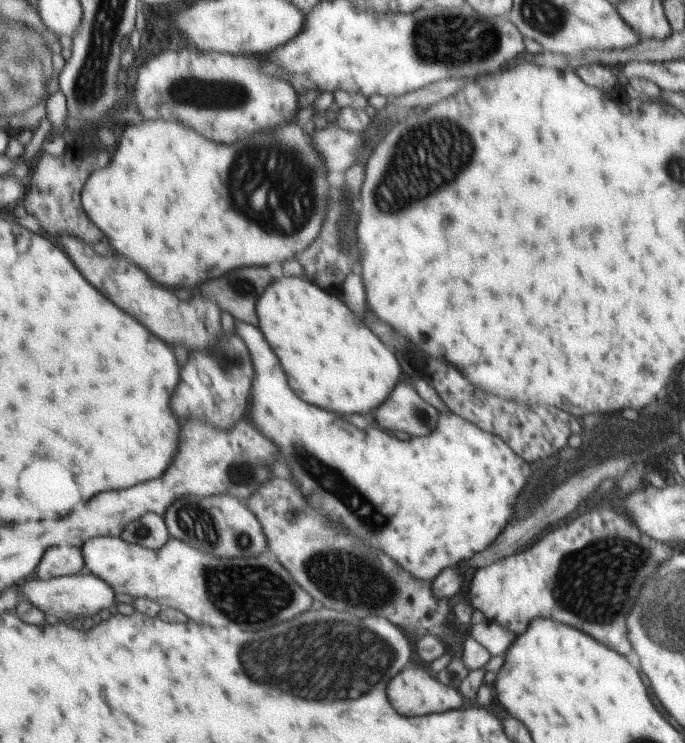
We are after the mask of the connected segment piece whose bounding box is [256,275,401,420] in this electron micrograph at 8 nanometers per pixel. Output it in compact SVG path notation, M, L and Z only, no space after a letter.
M281 276L271 278L271 284L261 294L256 304L259 314L259 326L269 336L269 344L273 344L273 352L281 356L281 364L285 364L289 372L289 382L296 393L311 404L331 408L339 414L359 414L370 420L373 408L379 406L387 394L395 387L399 378L399 364L395 356L367 330L358 318L353 318L345 304L329 289L321 288L316 282L297 276Z

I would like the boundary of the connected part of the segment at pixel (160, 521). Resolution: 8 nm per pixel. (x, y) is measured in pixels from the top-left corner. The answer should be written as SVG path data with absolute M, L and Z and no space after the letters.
M148 514L143 518L145 520L139 519L131 523L121 537L127 542L143 545L145 548L155 550L163 548L171 538L164 517Z

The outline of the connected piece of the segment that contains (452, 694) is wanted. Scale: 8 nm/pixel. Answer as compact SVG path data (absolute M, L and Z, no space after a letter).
M411 665L391 677L389 700L397 704L397 712L401 712L401 716L423 716L463 706L457 690L439 684L425 670Z

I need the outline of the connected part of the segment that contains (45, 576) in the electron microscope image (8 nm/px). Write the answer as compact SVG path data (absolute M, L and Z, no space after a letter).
M71 546L49 548L38 564L35 577L48 581L52 578L73 576L86 572L83 550Z

